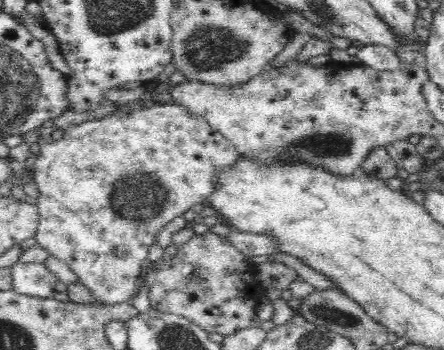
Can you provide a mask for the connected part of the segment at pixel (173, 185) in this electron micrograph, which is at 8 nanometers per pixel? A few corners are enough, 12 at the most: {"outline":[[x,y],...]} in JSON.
{"outline":[[173,102],[41,144],[34,238],[129,302],[240,154]]}

